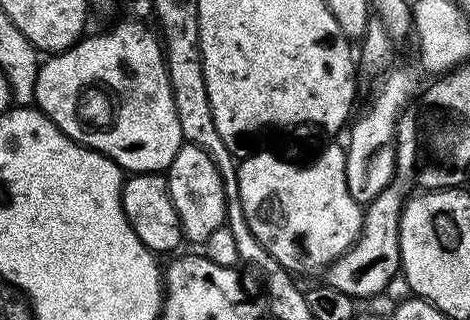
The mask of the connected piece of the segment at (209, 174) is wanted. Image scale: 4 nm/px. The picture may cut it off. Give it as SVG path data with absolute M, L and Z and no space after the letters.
M186 141L177 149L167 168L167 181L171 204L175 204L184 241L204 244L215 227L226 223L227 199L223 196L223 180L219 176L219 168L215 168L215 160L211 160L203 148Z

